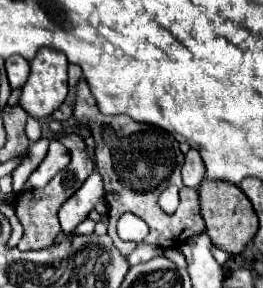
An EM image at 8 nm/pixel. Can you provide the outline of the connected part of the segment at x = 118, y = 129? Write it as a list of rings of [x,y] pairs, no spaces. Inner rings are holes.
[[[86,80],[78,82],[76,90],[76,106],[74,106],[74,118],[78,124],[84,124],[90,128],[92,138],[96,142],[96,170],[100,172],[104,180],[106,190],[106,204],[108,204],[108,236],[112,238],[114,246],[120,250],[120,254],[128,256],[136,242],[124,242],[116,234],[116,222],[122,214],[130,212],[138,218],[142,218],[150,232],[144,238],[146,244],[162,246],[162,248],[174,248],[186,242],[192,234],[204,232],[204,220],[200,216],[200,204],[198,204],[198,192],[184,186],[180,178],[180,170],[184,164],[184,154],[178,148],[178,142],[172,134],[166,130],[160,130],[150,124],[140,124],[128,116],[104,116],[98,110],[98,104],[86,84]],[[170,184],[176,184],[180,190],[180,206],[174,214],[166,214],[162,208],[158,208],[158,196],[162,190]]]

